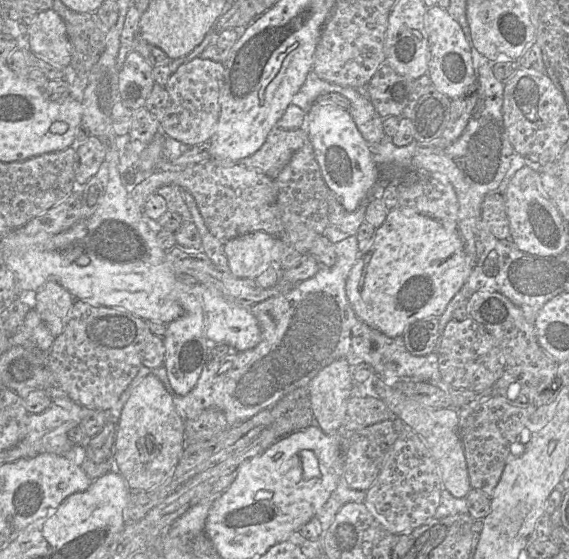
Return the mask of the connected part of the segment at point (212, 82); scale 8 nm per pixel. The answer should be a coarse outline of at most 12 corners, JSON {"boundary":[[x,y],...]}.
{"boundary":[[196,57],[165,85],[161,132],[209,141],[220,116],[224,64]]}

